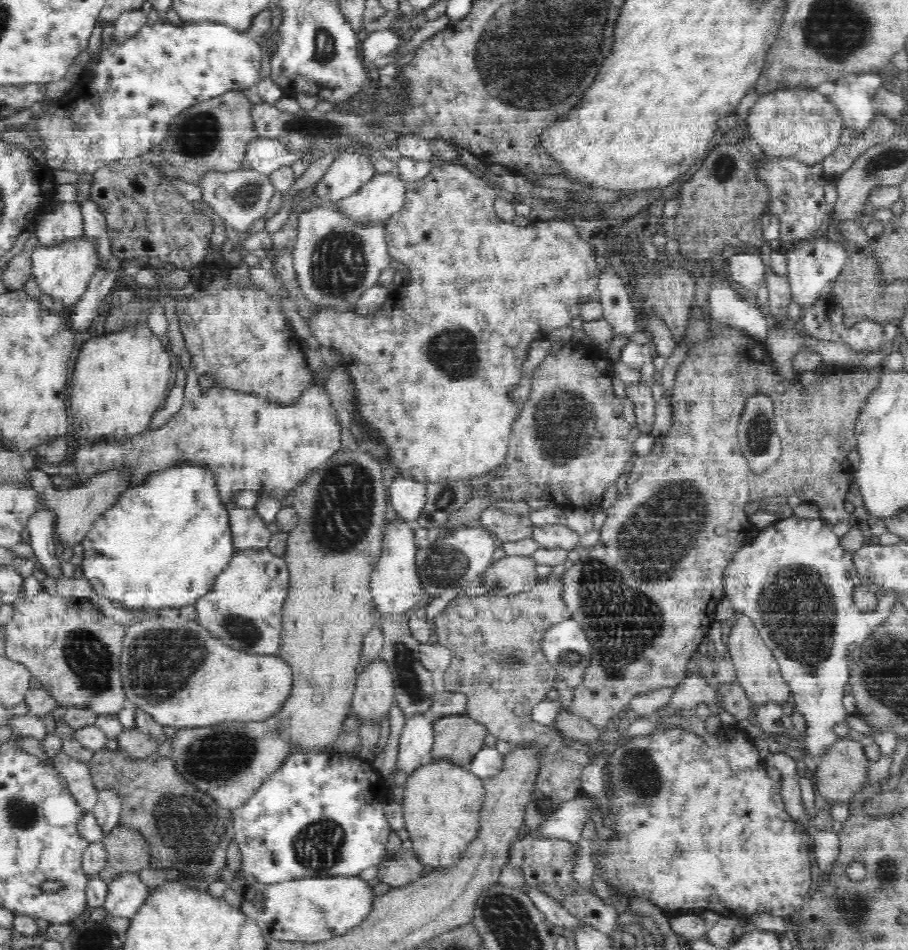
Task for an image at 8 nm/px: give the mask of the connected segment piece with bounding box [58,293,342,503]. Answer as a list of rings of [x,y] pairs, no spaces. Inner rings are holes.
[[[165,293],[160,302],[168,322],[165,337],[169,351],[175,358],[176,367],[184,369],[187,375],[184,406],[160,430],[136,434],[124,444],[107,442],[88,446],[84,442],[84,446],[78,448],[74,462],[58,468],[58,472],[68,478],[76,478],[76,482],[82,484],[88,478],[128,468],[132,472],[132,484],[140,486],[154,472],[188,463],[192,467],[210,471],[215,480],[215,490],[218,490],[220,500],[224,503],[233,501],[240,490],[259,494],[266,492],[266,495],[282,500],[290,490],[296,489],[341,450],[342,427],[319,372],[313,373],[310,385],[290,405],[280,405],[254,393],[220,386],[202,392],[198,372],[190,364],[190,353],[182,348],[182,332],[175,310],[176,298]]]

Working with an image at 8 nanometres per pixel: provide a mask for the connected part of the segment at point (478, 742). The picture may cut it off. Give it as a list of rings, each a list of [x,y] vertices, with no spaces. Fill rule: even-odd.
[[[466,714],[448,715],[433,722],[434,740],[433,747],[428,754],[429,761],[434,761],[440,757],[448,757],[450,762],[462,766],[468,766],[469,762],[485,744],[484,738],[489,733],[486,726]]]

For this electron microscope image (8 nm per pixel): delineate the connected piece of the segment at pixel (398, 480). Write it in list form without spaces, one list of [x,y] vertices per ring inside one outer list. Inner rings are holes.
[[[399,474],[390,485],[390,501],[396,513],[416,523],[427,502],[426,491],[426,484]]]

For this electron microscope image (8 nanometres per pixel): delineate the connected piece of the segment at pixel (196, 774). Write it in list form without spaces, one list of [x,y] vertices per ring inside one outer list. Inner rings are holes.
[[[264,722],[177,729],[170,741],[178,772],[201,792],[208,792],[218,806],[231,811],[240,808],[292,755],[290,744],[274,736]]]

